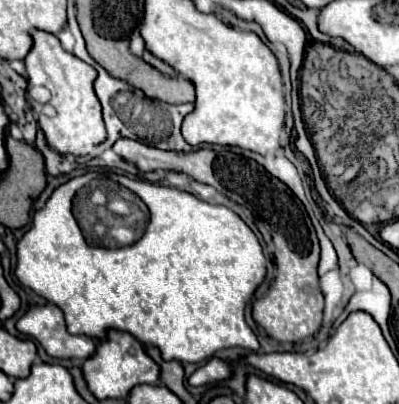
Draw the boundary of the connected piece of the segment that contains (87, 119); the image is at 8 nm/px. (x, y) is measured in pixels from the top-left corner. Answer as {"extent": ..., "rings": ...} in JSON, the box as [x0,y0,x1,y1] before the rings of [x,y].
{"extent":[24,29,106,155],"rings":[[[32,29],[30,37],[34,45],[24,59],[28,87],[46,87],[52,95],[50,101],[46,103],[52,107],[52,115],[46,115],[44,107],[28,97],[32,109],[38,115],[38,125],[46,137],[46,143],[62,155],[88,155],[98,143],[106,139],[102,107],[92,89],[92,83],[96,79],[96,69],[76,59],[66,49],[62,49],[58,37],[52,33]]]}

